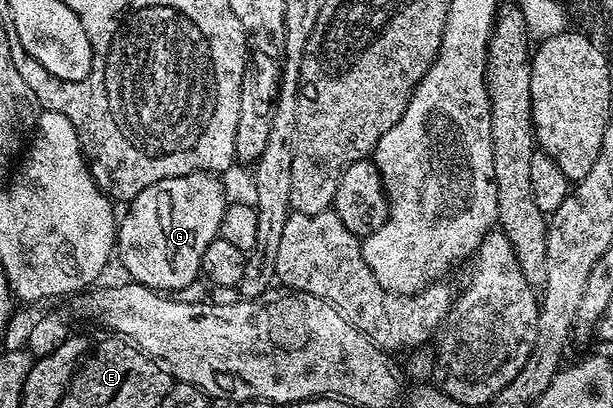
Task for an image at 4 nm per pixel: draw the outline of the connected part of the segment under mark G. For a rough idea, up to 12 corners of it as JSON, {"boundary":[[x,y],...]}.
{"boundary":[[211,173],[128,202],[116,256],[166,295],[201,272],[227,198]]}

